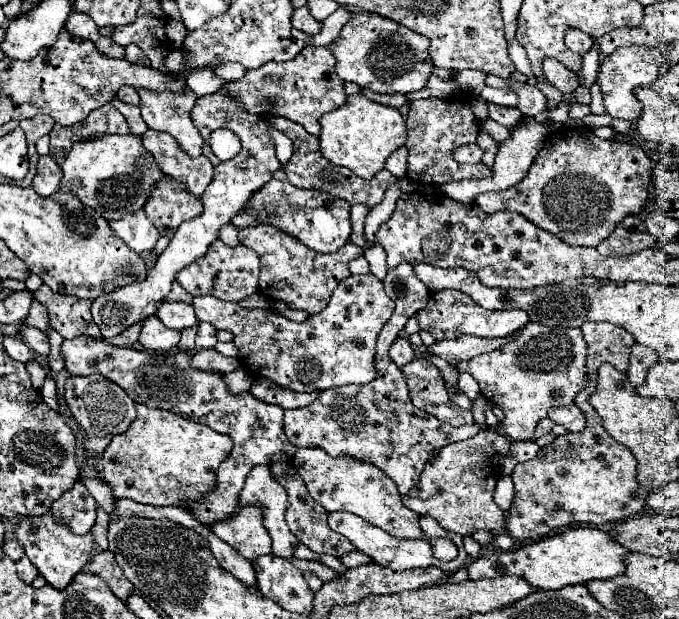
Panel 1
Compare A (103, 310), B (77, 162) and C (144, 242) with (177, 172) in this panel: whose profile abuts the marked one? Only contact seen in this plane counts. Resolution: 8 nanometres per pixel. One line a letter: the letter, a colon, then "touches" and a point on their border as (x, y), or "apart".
A: touches (212, 174)
B: touches (153, 156)
C: apart

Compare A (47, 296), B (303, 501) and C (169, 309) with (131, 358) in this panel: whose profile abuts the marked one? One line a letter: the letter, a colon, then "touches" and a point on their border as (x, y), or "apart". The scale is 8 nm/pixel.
A: touches (83, 334)
B: touches (280, 462)
C: apart

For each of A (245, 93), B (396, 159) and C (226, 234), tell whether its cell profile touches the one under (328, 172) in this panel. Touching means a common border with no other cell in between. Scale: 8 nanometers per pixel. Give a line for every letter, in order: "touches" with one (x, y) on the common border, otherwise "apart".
A: touches (296, 123)
B: touches (391, 173)
C: apart

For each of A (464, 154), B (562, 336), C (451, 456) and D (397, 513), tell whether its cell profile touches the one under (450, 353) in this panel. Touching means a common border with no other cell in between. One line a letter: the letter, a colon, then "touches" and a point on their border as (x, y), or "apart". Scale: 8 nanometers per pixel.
A: apart
B: touches (487, 352)
C: apart
D: apart

